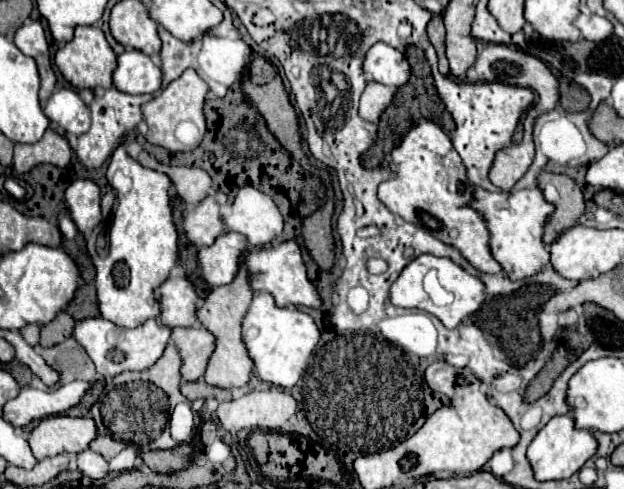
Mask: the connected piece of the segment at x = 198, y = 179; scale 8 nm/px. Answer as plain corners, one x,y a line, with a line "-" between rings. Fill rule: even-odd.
140,152
138,156
138,162
144,166
144,168
150,168
150,170
156,170
156,172
162,172
170,178
176,194
188,204
188,206
196,206
200,204
206,196
208,196
208,190
212,186
212,180
210,176
200,170
200,168
176,168
176,166
164,166
160,164
154,156
150,156
148,152

